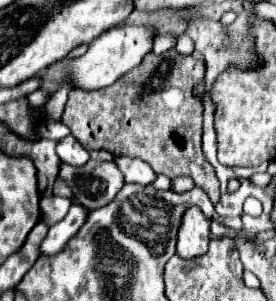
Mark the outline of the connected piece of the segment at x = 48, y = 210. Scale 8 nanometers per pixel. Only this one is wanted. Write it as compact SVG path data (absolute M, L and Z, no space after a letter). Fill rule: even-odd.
M44 196L40 200L40 210L42 210L42 222L52 226L56 222L60 222L68 208L72 206L72 202L68 198L58 198L58 196Z

